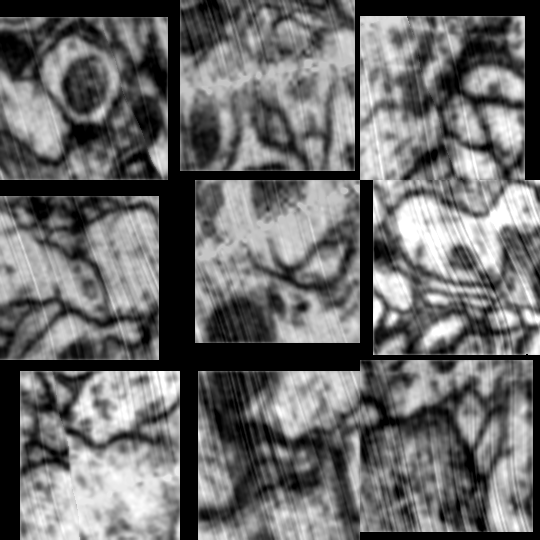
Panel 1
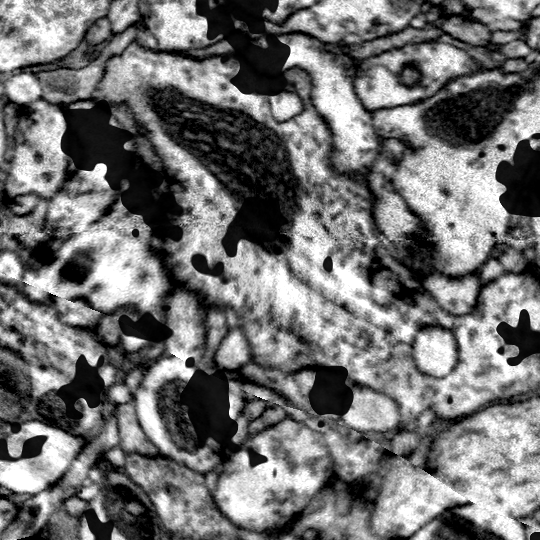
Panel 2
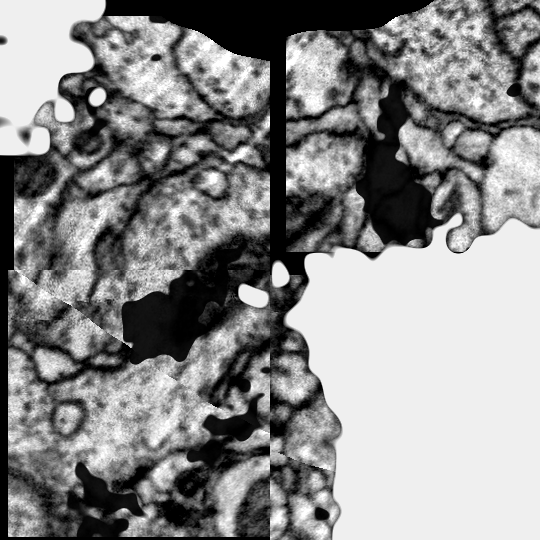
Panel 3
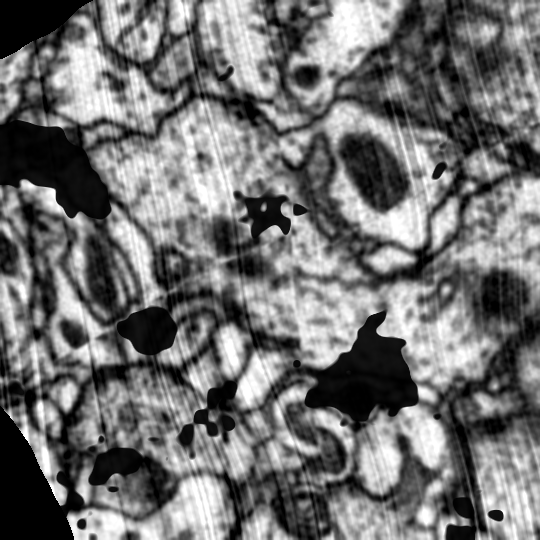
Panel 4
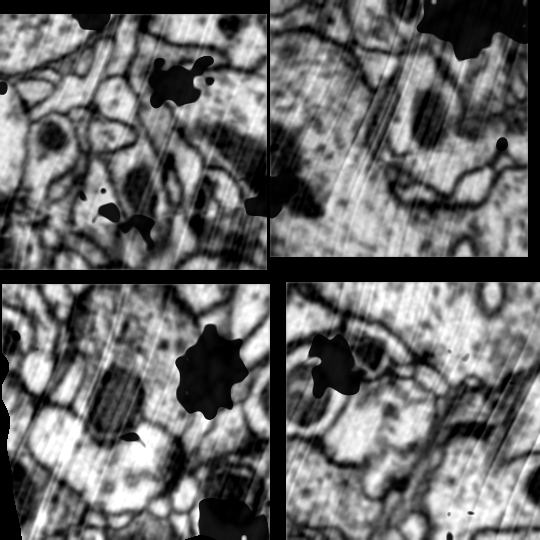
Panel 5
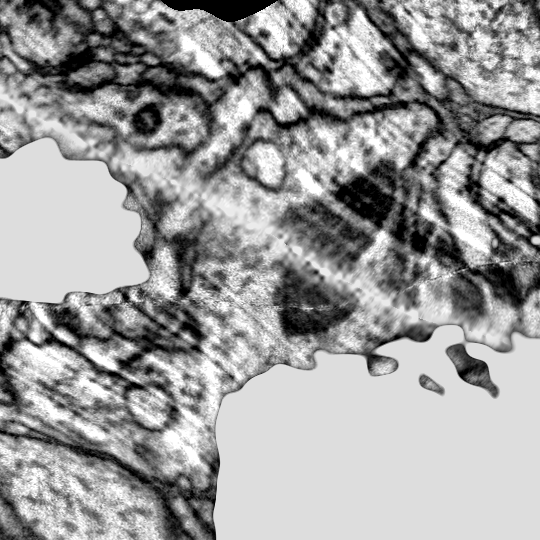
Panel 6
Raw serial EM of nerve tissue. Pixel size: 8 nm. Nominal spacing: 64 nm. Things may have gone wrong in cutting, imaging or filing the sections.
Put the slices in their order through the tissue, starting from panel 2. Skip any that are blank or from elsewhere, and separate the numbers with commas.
2, 6, 3, 5, 4, 1

